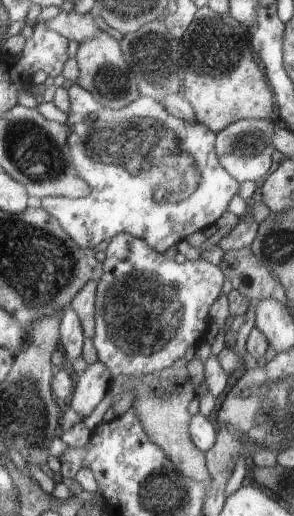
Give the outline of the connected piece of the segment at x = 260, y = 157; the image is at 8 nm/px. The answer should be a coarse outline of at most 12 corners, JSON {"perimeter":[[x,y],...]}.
{"perimeter":[[243,118],[218,133],[220,165],[240,182],[270,174],[276,125]]}

